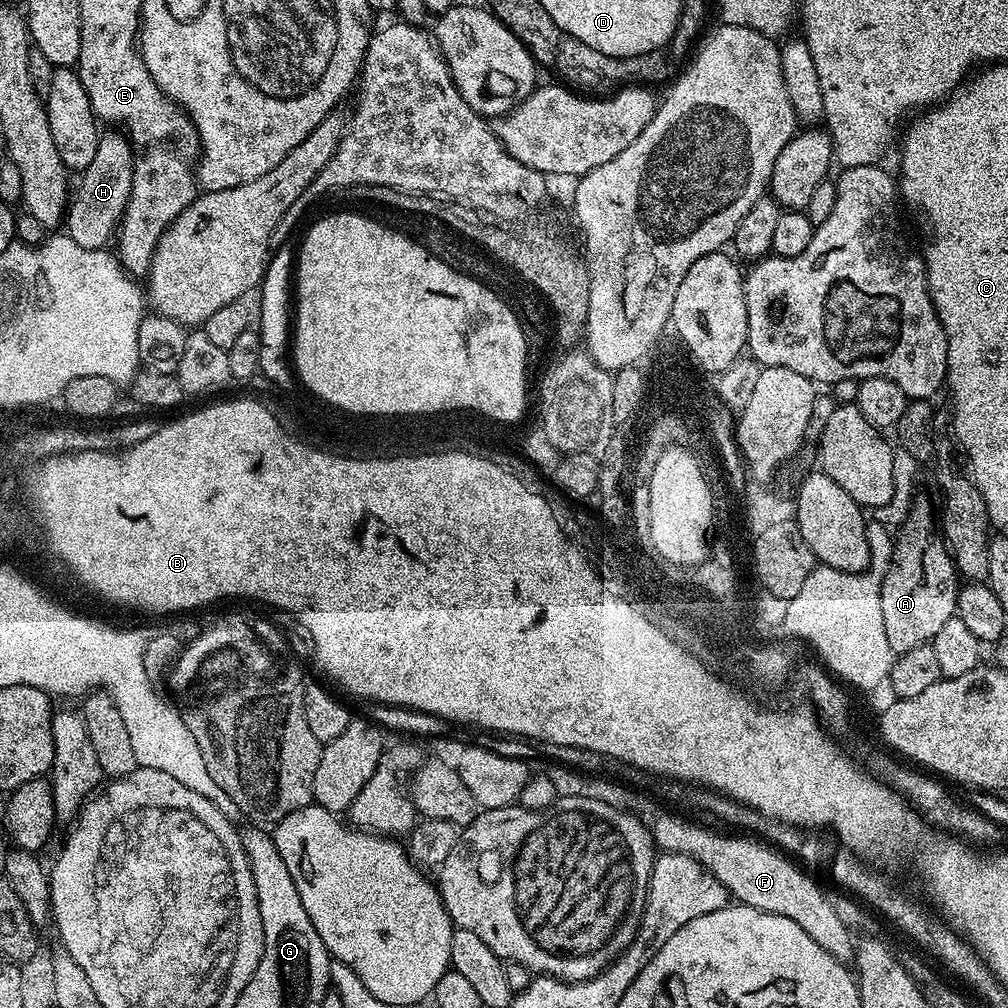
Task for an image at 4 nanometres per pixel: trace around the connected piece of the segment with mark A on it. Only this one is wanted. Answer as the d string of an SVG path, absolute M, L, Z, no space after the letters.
M913 499L903 524L899 525L892 559L888 561L884 581L880 584L882 622L886 622L886 642L890 642L892 653L899 654L914 650L914 646L931 644L938 630L956 616L956 580L956 563L948 555L948 548L938 531L933 501L931 504L928 500Z

